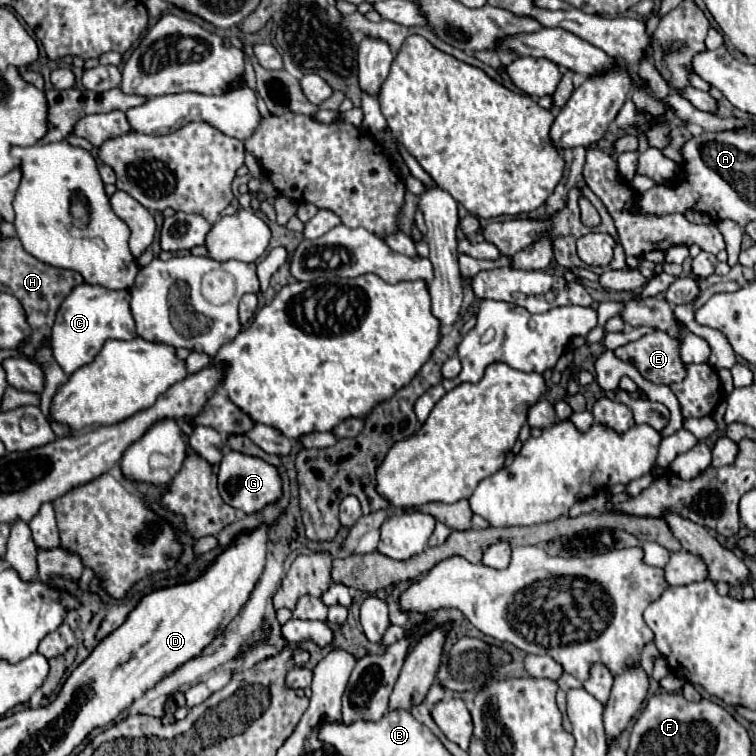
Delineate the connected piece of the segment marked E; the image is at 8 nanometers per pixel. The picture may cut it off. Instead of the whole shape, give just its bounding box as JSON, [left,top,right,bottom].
[613,331,685,385]

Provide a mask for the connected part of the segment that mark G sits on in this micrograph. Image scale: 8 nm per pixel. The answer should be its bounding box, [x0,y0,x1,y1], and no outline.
[219,451,283,515]

